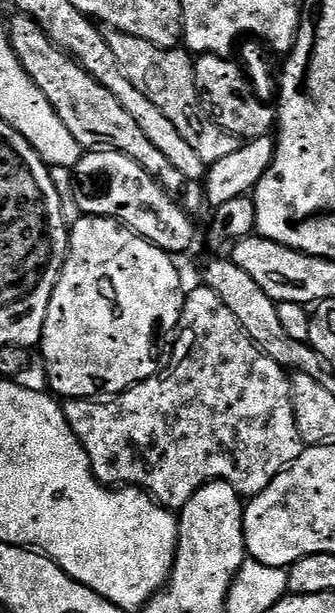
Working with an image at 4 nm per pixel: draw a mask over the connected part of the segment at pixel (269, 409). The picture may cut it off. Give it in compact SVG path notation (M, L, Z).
M198 285L194 291L190 290L185 297L185 304L181 310L181 321L179 330L176 332L175 340L177 344L173 347L173 356L169 359L169 367L162 366L157 374L149 379L144 379L141 383L136 383L127 391L121 394L106 398L104 401L96 399L71 399L64 404L67 425L79 437L87 457L91 461L93 476L106 487L116 488L118 485L128 485L130 487L140 487L143 491L148 491L162 507L170 509L180 509L191 501L191 497L200 487L208 483L230 483L232 487L242 495L242 497L252 497L261 495L263 489L271 485L279 477L279 473L286 471L293 462L301 455L303 444L299 437L299 429L295 425L295 413L293 412L293 385L290 372L281 367L271 357L263 354L258 347L253 344L251 337L239 325L235 313L215 297L215 293L204 285Z

